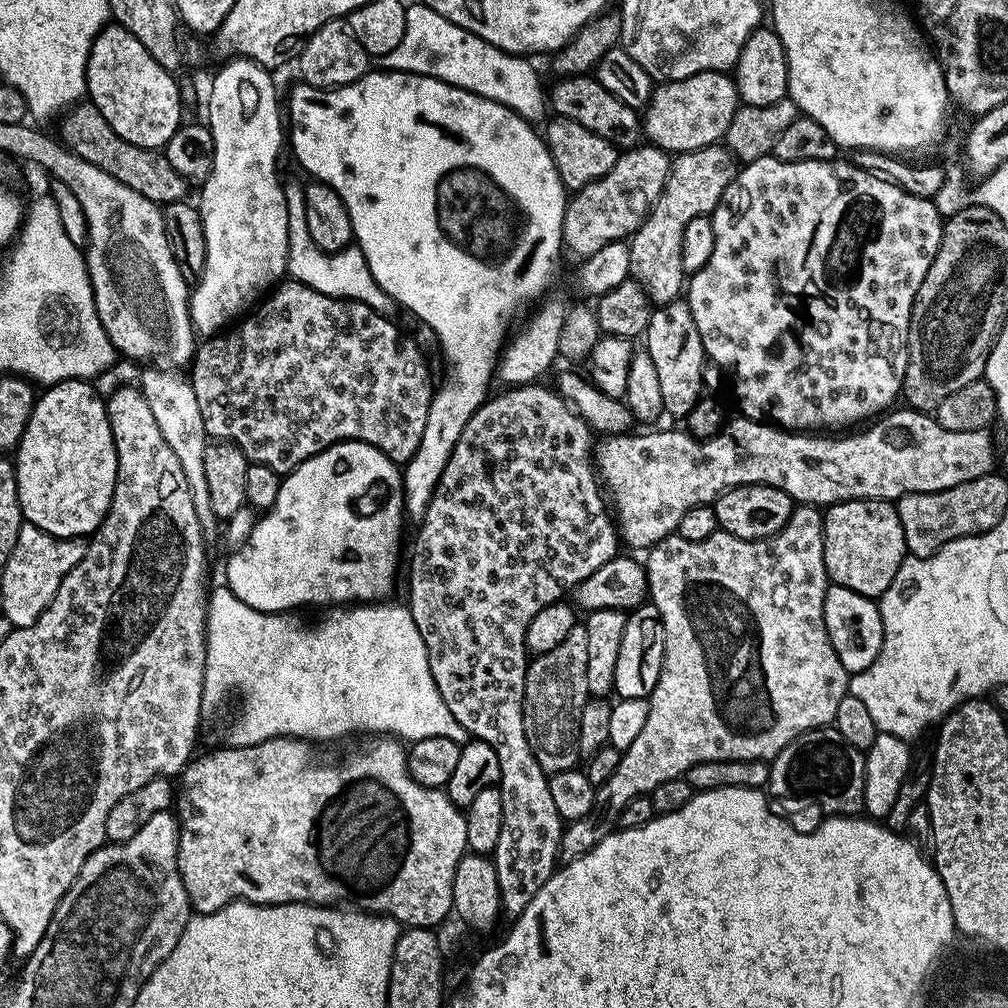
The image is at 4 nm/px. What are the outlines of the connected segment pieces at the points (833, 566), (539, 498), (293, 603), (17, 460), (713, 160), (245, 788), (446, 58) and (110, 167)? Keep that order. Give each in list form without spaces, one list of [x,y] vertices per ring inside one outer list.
[[[847,500],[824,512],[824,561],[831,583],[879,598],[894,582],[907,552],[902,522],[891,500]]]
[[[533,382],[523,386],[509,387],[507,390],[504,390],[504,393],[502,393],[501,396],[493,395],[491,398],[485,400],[483,406],[470,418],[470,422],[466,422],[466,426],[462,430],[462,438],[458,438],[458,442],[450,454],[450,462],[446,462],[446,470],[442,470],[442,478],[434,490],[432,501],[428,503],[426,514],[424,515],[423,520],[419,521],[418,528],[420,528],[420,533],[417,534],[416,545],[412,548],[412,573],[408,576],[408,600],[406,599],[406,607],[410,609],[412,617],[414,618],[414,626],[418,626],[418,634],[422,634],[422,642],[426,642],[428,661],[430,662],[430,674],[438,686],[438,694],[442,694],[442,702],[446,702],[446,706],[450,706],[450,714],[454,714],[454,718],[458,718],[458,722],[462,722],[464,731],[469,737],[486,742],[494,750],[494,754],[498,754],[498,766],[500,767],[500,783],[498,787],[500,790],[500,797],[502,798],[502,834],[498,834],[498,846],[494,853],[494,859],[496,862],[496,869],[498,870],[500,906],[507,915],[509,912],[509,917],[512,918],[520,916],[522,910],[526,910],[526,906],[530,906],[534,894],[538,894],[538,890],[542,890],[544,883],[547,882],[549,878],[551,878],[552,873],[556,871],[558,867],[558,857],[560,855],[560,839],[562,838],[562,834],[566,827],[565,821],[561,820],[558,810],[554,807],[554,802],[550,798],[550,790],[548,789],[549,773],[544,772],[542,766],[538,766],[538,758],[534,758],[534,754],[530,750],[530,742],[524,733],[524,687],[526,686],[526,678],[524,676],[528,673],[528,665],[530,663],[530,653],[527,646],[524,644],[524,639],[526,638],[526,627],[524,626],[527,626],[528,623],[532,621],[534,614],[538,614],[538,610],[542,610],[546,606],[563,601],[565,597],[567,597],[564,595],[566,595],[567,592],[569,595],[569,593],[575,589],[576,585],[581,584],[586,578],[590,578],[590,574],[594,574],[594,570],[598,570],[598,566],[606,566],[606,562],[610,562],[617,556],[619,548],[616,547],[621,547],[622,544],[616,521],[610,515],[609,509],[606,507],[605,497],[604,500],[600,497],[602,488],[598,483],[598,473],[594,463],[594,433],[592,427],[590,427],[590,425],[588,425],[587,422],[560,397],[559,392],[553,390],[551,387],[548,387],[548,389],[539,388],[540,386],[539,383]]]
[[[344,440],[320,452],[314,458],[302,462],[293,472],[287,473],[281,479],[278,498],[272,508],[267,509],[257,519],[252,527],[250,538],[231,553],[228,565],[224,568],[226,587],[236,595],[239,600],[246,602],[259,612],[291,613],[291,608],[300,608],[303,604],[332,604],[328,606],[348,606],[353,602],[384,602],[389,599],[392,587],[396,584],[396,567],[400,564],[400,535],[406,525],[404,511],[404,477],[401,469],[384,452],[378,451],[374,446],[363,444],[361,440]]]
[[[63,380],[57,384],[45,387],[37,395],[36,405],[30,414],[30,422],[26,422],[26,434],[22,434],[22,442],[18,445],[14,453],[14,463],[16,466],[16,477],[18,478],[18,502],[20,512],[24,515],[27,523],[38,526],[46,534],[57,536],[63,540],[74,540],[77,538],[91,537],[92,533],[100,527],[104,521],[104,516],[108,512],[108,507],[114,494],[114,482],[116,481],[116,451],[114,450],[114,438],[112,437],[112,427],[108,421],[108,409],[105,397],[99,396],[92,389],[93,385],[86,380]]]
[[[723,143],[681,152],[671,161],[662,194],[658,194],[640,229],[632,233],[628,244],[631,279],[640,283],[653,305],[681,299],[686,288],[686,273],[682,266],[682,230],[686,230],[686,222],[715,210],[737,171],[738,161]]]
[[[279,736],[278,738],[270,738],[266,742],[258,742],[251,744],[245,748],[237,748],[235,746],[223,746],[217,752],[208,752],[205,756],[197,755],[195,759],[189,763],[184,769],[178,780],[178,795],[174,800],[174,808],[178,813],[180,821],[180,837],[178,838],[178,870],[182,874],[182,886],[186,886],[186,894],[188,901],[197,913],[216,912],[220,908],[224,908],[227,904],[231,904],[238,900],[246,900],[250,904],[323,904],[325,906],[347,906],[352,910],[362,912],[374,912],[377,916],[392,916],[402,926],[410,928],[430,928],[435,929],[436,924],[443,922],[452,912],[452,891],[454,890],[454,870],[458,866],[460,859],[469,851],[468,839],[466,838],[466,816],[461,809],[450,802],[447,791],[439,788],[427,788],[418,782],[414,782],[408,773],[408,754],[403,744],[396,738],[376,738],[373,744],[368,744],[364,748],[364,752],[357,754],[353,760],[348,760],[345,764],[320,764],[320,760],[316,757],[316,752],[311,743],[307,740],[300,740],[297,736]]]
[[[416,2],[406,7],[406,34],[402,34],[402,42],[398,42],[390,54],[379,57],[378,64],[384,70],[433,76],[447,84],[465,88],[513,108],[521,118],[536,126],[540,119],[545,119],[546,88],[540,85],[540,76],[530,61],[512,52],[504,52],[478,38],[478,34],[470,34],[470,30],[442,18],[442,14],[430,10],[430,6]]]
[[[81,102],[67,109],[60,122],[58,136],[69,151],[78,158],[98,166],[98,169],[106,171],[122,185],[142,194],[150,202],[159,206],[178,204],[187,197],[184,195],[190,188],[189,181],[184,180],[182,174],[174,170],[174,166],[170,166],[163,151],[139,148],[126,142],[126,138],[114,134],[114,126],[110,126],[110,122],[106,122],[106,118],[102,118],[100,111],[90,102]]]

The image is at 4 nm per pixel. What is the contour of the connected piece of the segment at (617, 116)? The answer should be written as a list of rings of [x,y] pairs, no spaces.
[[[595,75],[565,76],[555,83],[550,88],[550,108],[555,115],[570,118],[581,126],[586,126],[586,130],[594,130],[598,138],[606,138],[606,142],[610,142],[617,150],[634,148],[641,143],[641,113],[626,106],[626,102],[614,98],[614,94],[610,94],[610,90],[606,90],[606,86],[602,86]]]

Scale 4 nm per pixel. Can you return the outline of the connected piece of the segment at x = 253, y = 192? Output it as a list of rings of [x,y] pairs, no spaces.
[[[232,58],[225,64],[228,65],[213,78],[212,89],[208,92],[206,123],[214,138],[215,156],[214,166],[207,180],[203,181],[201,188],[204,189],[198,199],[200,217],[204,220],[206,258],[204,270],[197,279],[200,281],[194,284],[188,298],[192,325],[204,338],[217,335],[237,318],[243,317],[281,279],[279,276],[285,275],[288,267],[288,211],[284,184],[276,173],[282,108],[276,105],[273,73],[261,64],[243,58]]]

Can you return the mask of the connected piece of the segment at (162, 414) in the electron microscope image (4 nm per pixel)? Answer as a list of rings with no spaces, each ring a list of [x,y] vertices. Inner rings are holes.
[[[165,366],[148,367],[141,374],[138,387],[150,406],[150,414],[154,414],[154,422],[158,422],[158,430],[162,430],[162,438],[166,438],[170,450],[174,450],[178,457],[182,474],[186,474],[190,494],[194,498],[194,510],[198,514],[205,541],[212,542],[215,536],[217,539],[221,535],[222,524],[214,514],[214,506],[210,506],[210,490],[206,486],[206,450],[210,438],[206,434],[206,426],[202,426],[202,410],[198,407],[198,398],[194,398],[194,386],[183,371]]]

